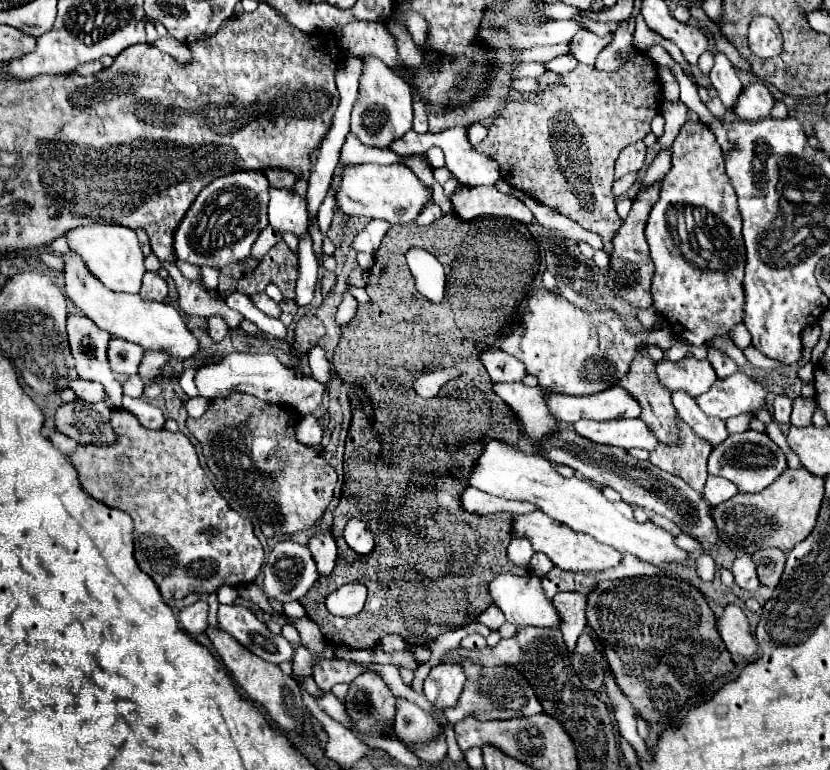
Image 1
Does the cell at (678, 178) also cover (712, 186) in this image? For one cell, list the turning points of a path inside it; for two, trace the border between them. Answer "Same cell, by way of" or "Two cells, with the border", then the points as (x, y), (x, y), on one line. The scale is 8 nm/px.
Same cell, by way of (702, 173)

